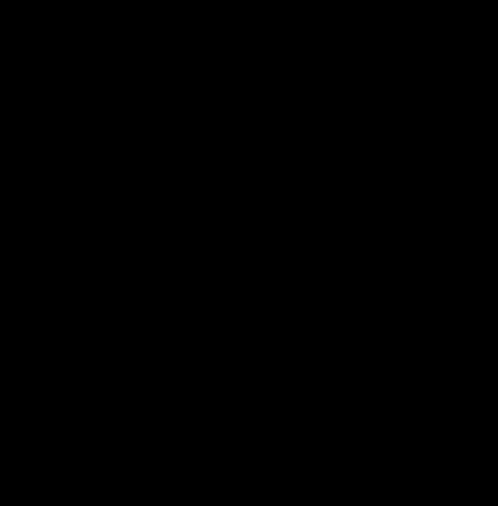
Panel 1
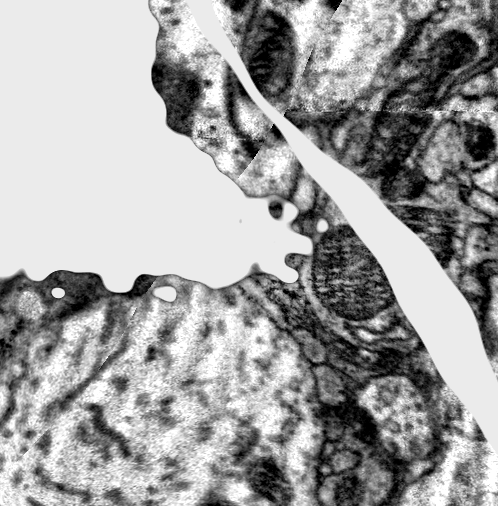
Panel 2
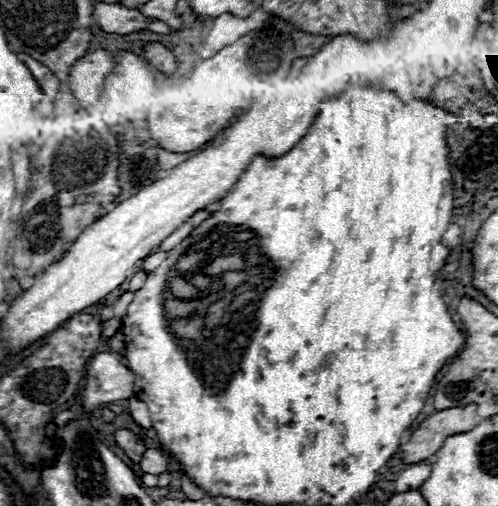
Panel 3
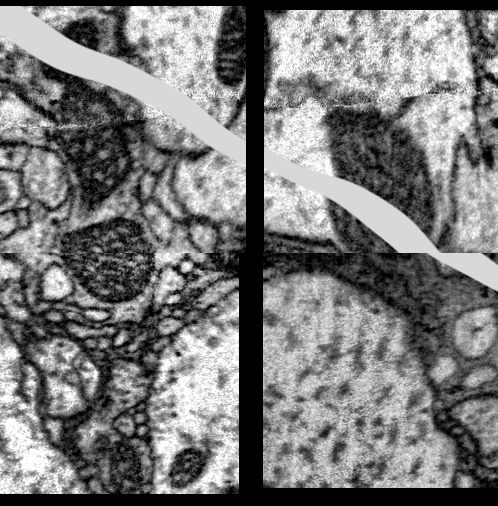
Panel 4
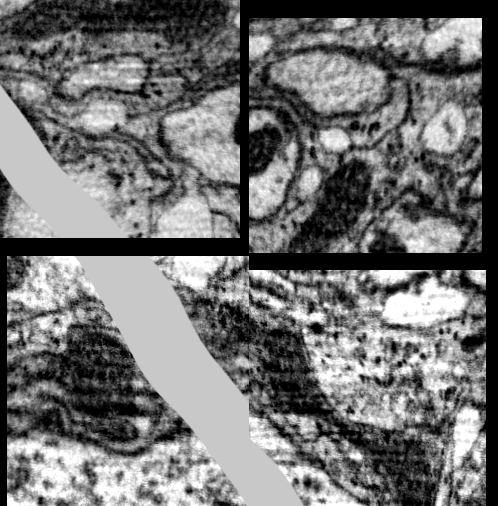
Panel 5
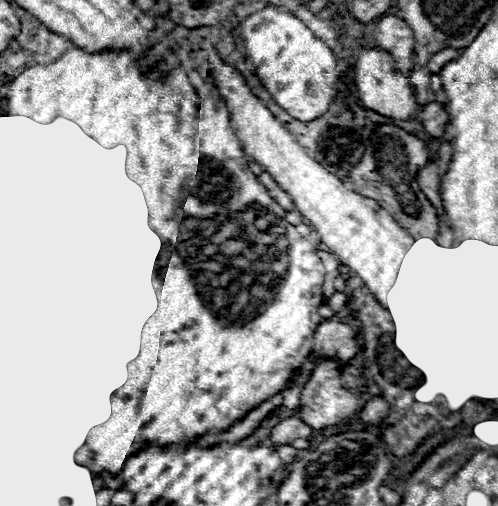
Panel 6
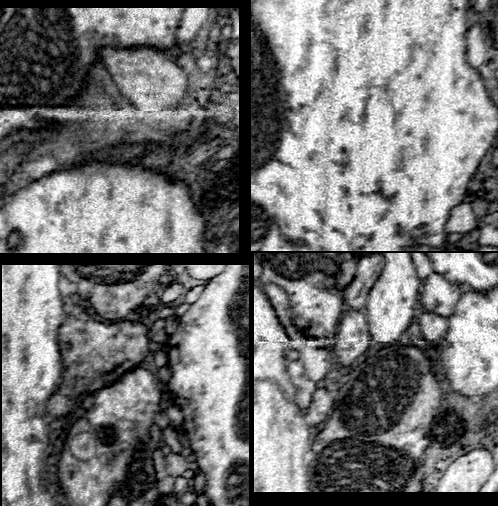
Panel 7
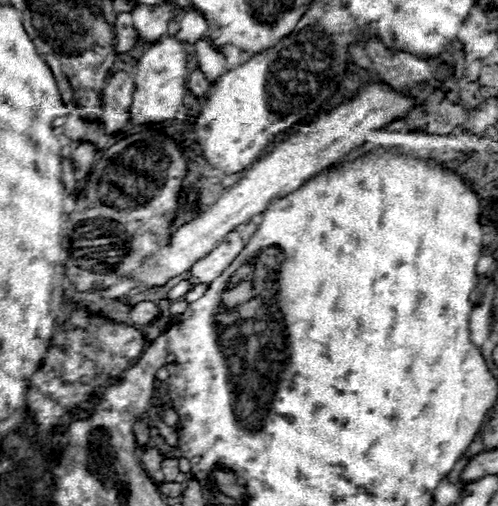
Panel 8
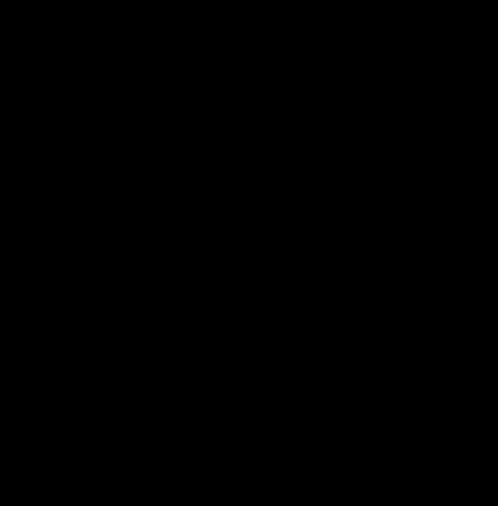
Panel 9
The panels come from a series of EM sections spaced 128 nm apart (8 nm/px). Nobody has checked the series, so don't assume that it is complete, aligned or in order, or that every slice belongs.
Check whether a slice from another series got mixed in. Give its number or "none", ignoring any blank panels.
5

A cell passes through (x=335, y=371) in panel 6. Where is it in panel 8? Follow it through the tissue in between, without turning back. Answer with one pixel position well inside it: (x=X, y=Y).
(x=149, y=459)

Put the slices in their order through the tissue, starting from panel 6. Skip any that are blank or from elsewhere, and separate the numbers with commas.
6, 3, 8, 7, 2, 4

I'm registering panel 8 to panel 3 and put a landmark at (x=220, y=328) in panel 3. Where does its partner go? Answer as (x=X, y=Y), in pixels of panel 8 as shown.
(x=264, y=346)

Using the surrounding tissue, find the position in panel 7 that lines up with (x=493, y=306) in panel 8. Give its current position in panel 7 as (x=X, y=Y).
(x=495, y=10)

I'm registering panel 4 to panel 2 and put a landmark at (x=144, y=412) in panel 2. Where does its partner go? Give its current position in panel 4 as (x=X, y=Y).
(x=332, y=387)

